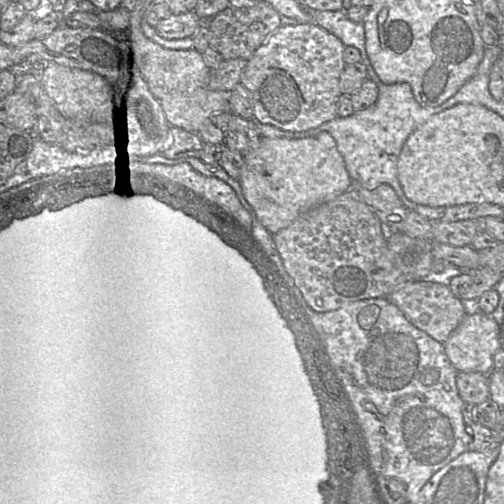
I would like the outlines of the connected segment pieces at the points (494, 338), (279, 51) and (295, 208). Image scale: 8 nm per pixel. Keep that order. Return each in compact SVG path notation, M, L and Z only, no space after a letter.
M477 311L465 316L443 345L451 364L458 372L489 374L502 341L501 326L490 315Z
M316 23L279 26L247 60L240 76L240 84L253 103L255 122L285 131L302 132L338 117L339 99L343 95L340 77L347 65L344 61L345 47L338 37Z
M327 132L303 139L261 137L258 145L243 156L243 167L238 179L243 195L258 220L272 234L288 227L302 213L334 200L352 188L353 181L335 139Z

